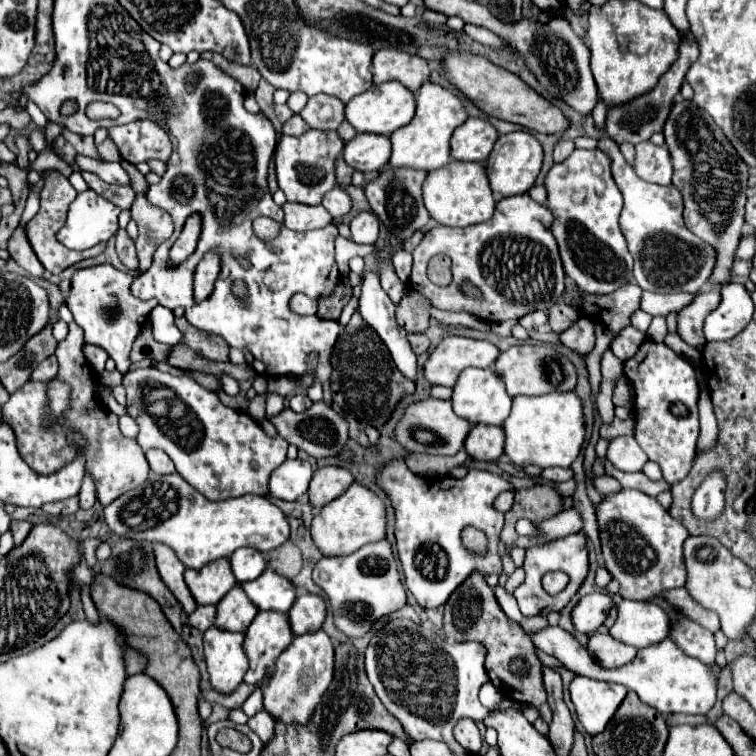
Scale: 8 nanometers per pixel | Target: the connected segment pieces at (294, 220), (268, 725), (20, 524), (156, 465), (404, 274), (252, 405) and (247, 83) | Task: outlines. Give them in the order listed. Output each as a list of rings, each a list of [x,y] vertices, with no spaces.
[[[283,204],[285,212],[285,226],[291,230],[311,230],[327,226],[333,218],[331,214],[319,204],[319,206],[303,206],[303,204]]]
[[[259,710],[253,718],[249,718],[249,726],[253,732],[259,734],[259,738],[263,742],[269,742],[273,738],[273,730],[275,730],[275,720],[265,712],[265,710]]]
[[[13,520],[9,530],[11,530],[11,534],[13,534],[13,542],[15,542],[15,546],[19,546],[19,544],[25,540],[25,536],[29,534],[31,524],[25,522],[25,520]]]
[[[149,450],[149,452],[145,452],[145,458],[147,458],[147,462],[155,474],[175,472],[175,464],[171,462],[171,458],[163,450]]]
[[[401,248],[401,250],[397,250],[395,254],[393,254],[393,266],[395,266],[395,270],[397,270],[397,276],[401,278],[401,282],[409,282],[409,274],[411,274],[411,264],[413,264],[413,256],[411,256],[411,252],[407,252],[405,248]]]
[[[259,394],[259,396],[255,396],[255,398],[249,402],[247,414],[249,414],[253,420],[257,420],[257,422],[265,420],[265,394]]]
[[[203,52],[201,54],[203,60],[211,60],[215,62],[223,72],[227,72],[229,76],[233,76],[237,82],[241,82],[247,92],[255,92],[259,80],[261,80],[261,74],[253,68],[253,66],[241,66],[241,64],[235,64],[235,62],[229,62],[227,58],[219,56],[219,54],[213,54],[213,52]]]

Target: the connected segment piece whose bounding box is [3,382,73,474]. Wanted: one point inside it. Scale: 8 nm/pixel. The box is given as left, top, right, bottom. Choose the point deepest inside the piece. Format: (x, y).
(44, 449)

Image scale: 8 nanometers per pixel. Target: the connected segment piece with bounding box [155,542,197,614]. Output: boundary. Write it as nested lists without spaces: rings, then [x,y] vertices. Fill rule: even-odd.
[[[161,542],[155,544],[155,560],[157,560],[157,568],[159,568],[163,582],[177,596],[183,610],[187,614],[191,614],[197,608],[197,602],[195,602],[193,594],[187,590],[187,584],[183,580],[183,572],[185,572],[183,562],[177,558],[177,554],[169,546],[165,546]]]

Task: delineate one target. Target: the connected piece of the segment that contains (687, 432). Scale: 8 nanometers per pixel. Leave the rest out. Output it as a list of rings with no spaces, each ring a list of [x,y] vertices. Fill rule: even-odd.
[[[643,342],[639,352],[625,360],[625,376],[635,388],[635,438],[649,460],[661,466],[663,478],[673,484],[683,480],[695,460],[695,442],[699,436],[699,382],[693,366],[673,354],[665,344]]]

